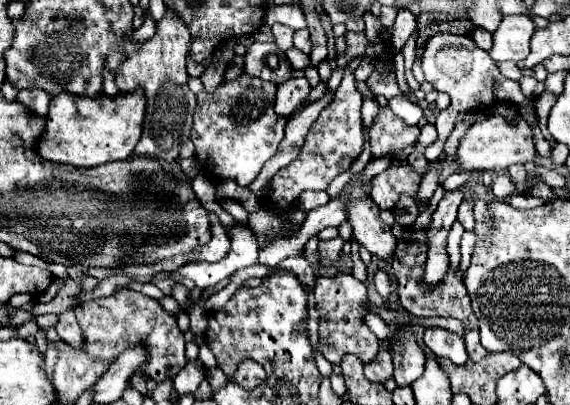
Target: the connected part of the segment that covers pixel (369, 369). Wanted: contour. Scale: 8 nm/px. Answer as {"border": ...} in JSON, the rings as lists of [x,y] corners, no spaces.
{"border":[[[379,349],[377,357],[371,363],[363,365],[363,373],[369,381],[375,381],[375,383],[383,383],[385,379],[389,379],[391,373],[393,373],[393,363],[391,363],[389,349]]]}

